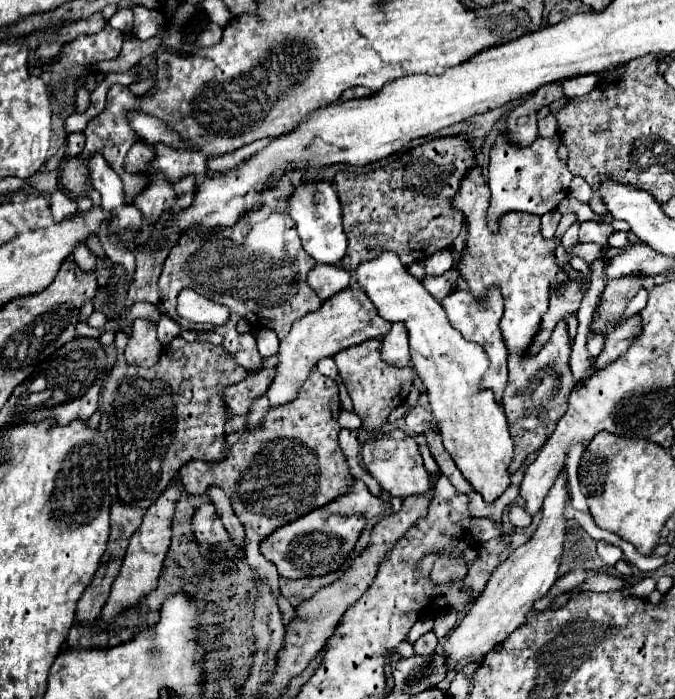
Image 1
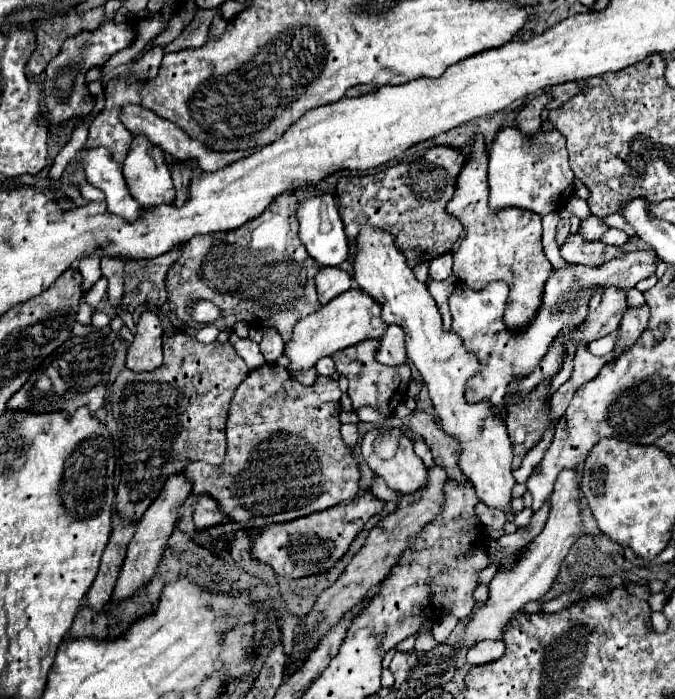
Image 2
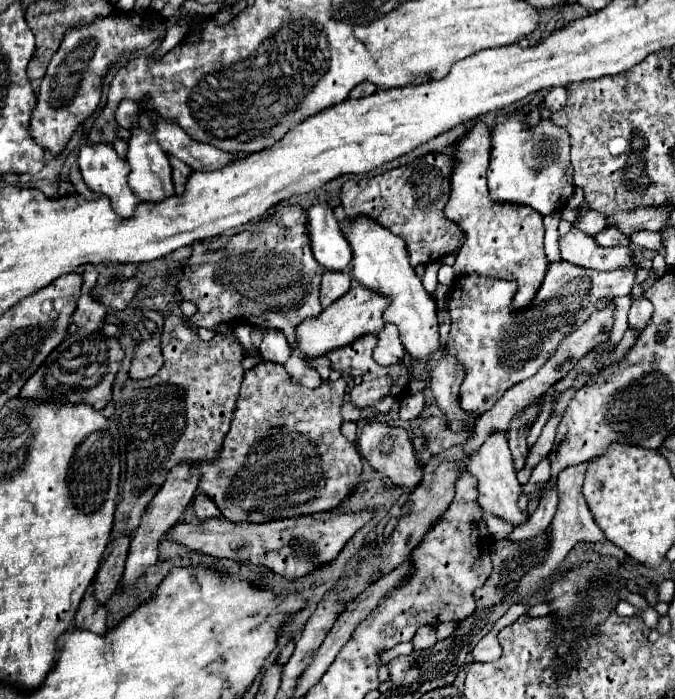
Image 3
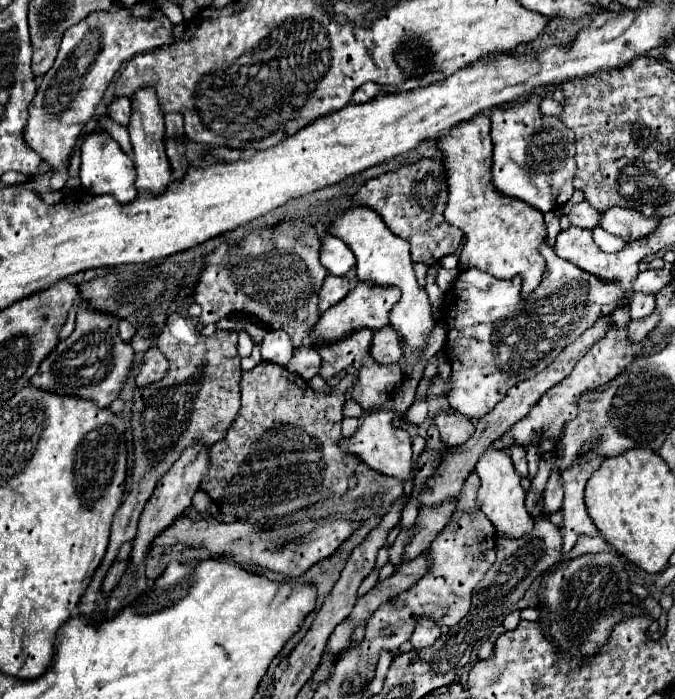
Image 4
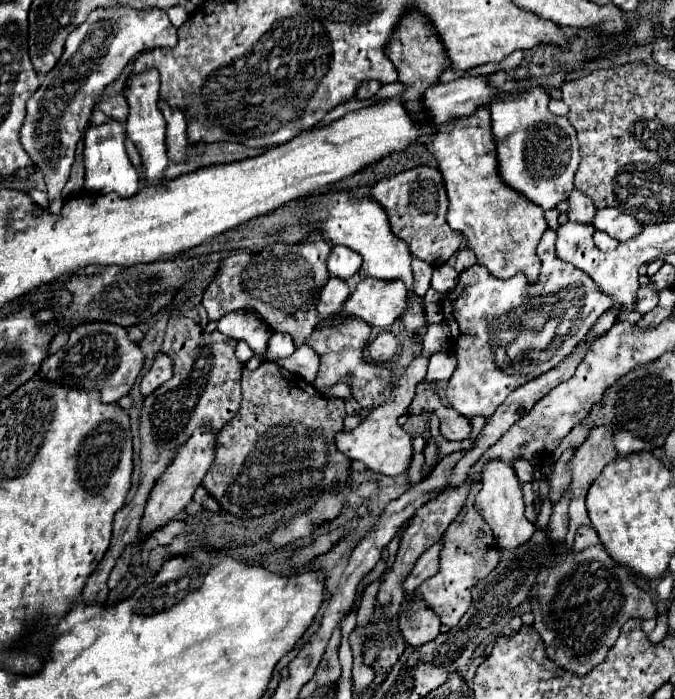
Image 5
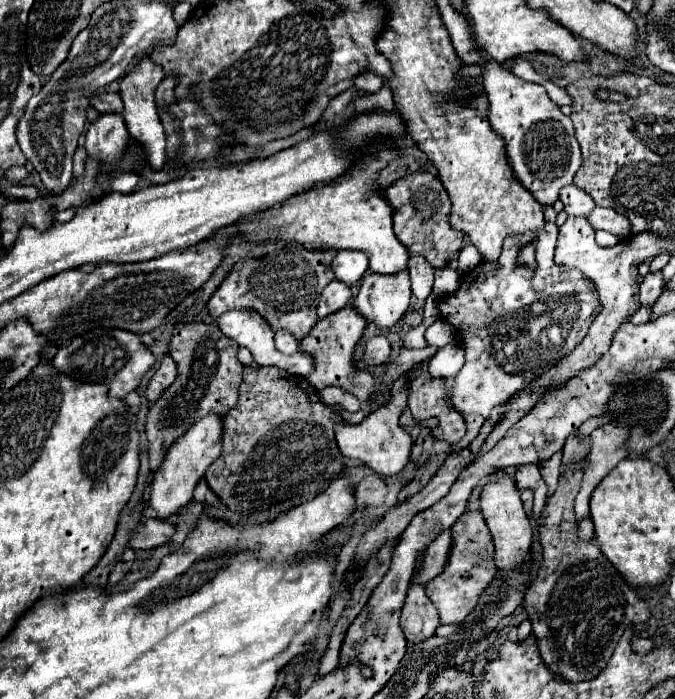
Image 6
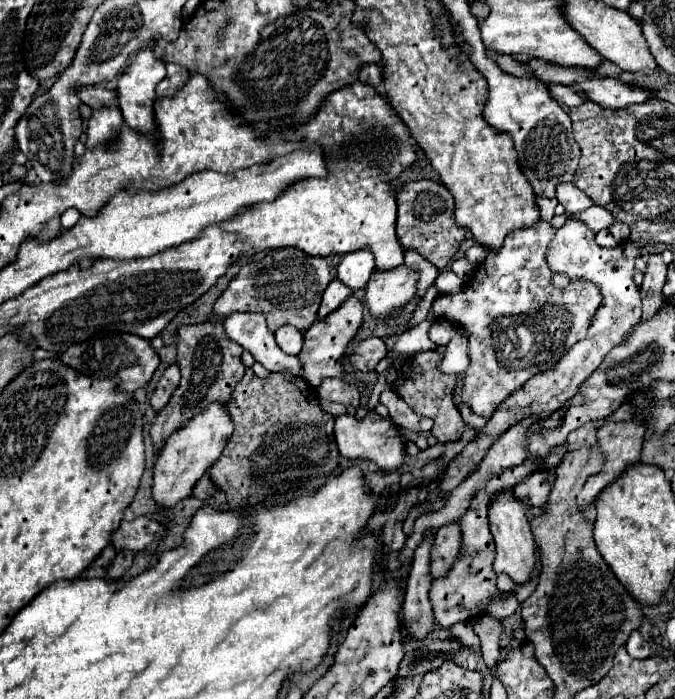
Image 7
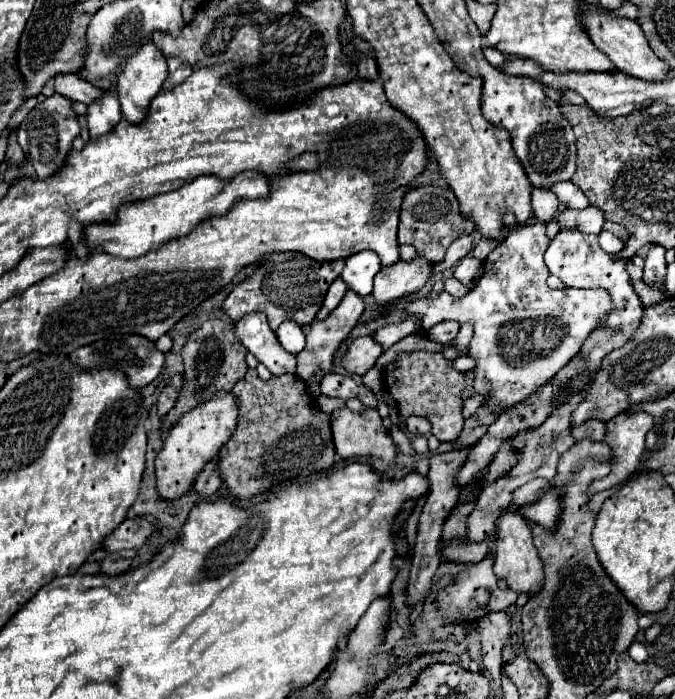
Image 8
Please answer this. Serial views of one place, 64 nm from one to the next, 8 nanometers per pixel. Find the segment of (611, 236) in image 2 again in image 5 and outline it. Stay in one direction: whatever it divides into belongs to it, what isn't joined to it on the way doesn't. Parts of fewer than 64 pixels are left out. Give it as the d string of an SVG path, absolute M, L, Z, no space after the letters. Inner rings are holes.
M600 230L594 232L594 242L596 242L596 246L598 246L600 250L604 250L604 252L608 252L608 250L616 250L616 246L620 244L618 240L610 238L608 234L604 234L604 232L600 232Z

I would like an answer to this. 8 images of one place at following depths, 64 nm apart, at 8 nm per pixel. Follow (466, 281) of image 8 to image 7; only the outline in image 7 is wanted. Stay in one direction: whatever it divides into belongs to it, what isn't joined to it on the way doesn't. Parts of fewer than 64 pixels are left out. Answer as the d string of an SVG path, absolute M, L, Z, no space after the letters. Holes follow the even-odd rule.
M456 258L456 260L450 264L450 268L452 268L460 278L466 278L466 276L474 270L474 264L470 264L470 262L464 260L464 258Z

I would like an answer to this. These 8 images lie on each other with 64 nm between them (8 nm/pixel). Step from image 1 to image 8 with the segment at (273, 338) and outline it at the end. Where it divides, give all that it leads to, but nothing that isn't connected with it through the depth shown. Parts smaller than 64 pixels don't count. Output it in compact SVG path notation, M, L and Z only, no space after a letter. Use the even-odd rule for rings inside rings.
M296 322L280 324L280 328L276 330L276 336L278 336L282 348L288 350L290 354L298 354L306 344L306 336L304 336L302 328Z

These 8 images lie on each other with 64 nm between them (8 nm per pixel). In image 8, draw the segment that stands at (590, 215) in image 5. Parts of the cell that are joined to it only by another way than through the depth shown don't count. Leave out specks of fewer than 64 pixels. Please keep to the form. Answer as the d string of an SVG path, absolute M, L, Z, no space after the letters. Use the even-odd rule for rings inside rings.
M564 182L564 184L556 184L556 188L552 190L556 196L558 196L558 200L562 202L562 204L566 204L568 208L588 208L590 206L590 202L588 202L588 198L584 196L584 192L576 186L576 184L572 184L572 182Z

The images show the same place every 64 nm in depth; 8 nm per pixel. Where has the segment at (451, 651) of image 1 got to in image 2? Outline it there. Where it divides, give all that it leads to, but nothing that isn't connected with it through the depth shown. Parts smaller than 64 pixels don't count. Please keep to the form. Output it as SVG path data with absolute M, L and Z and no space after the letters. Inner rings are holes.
M562 470L554 484L554 492L550 494L550 514L548 514L548 520L542 532L528 546L522 548L524 552L518 554L516 562L510 568L496 572L496 576L488 584L488 600L474 610L474 618L468 620L468 624L464 626L458 638L460 648L468 650L484 640L502 640L510 622L522 612L522 606L528 604L530 600L544 598L544 594L550 590L552 582L556 580L558 568L564 556L568 554L568 548L574 544L574 540L580 534L586 534L580 524L580 508L576 504L578 500L576 494L578 494L576 492L576 472Z

